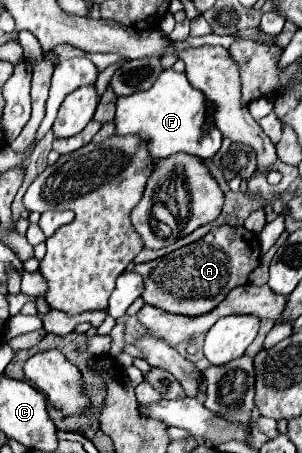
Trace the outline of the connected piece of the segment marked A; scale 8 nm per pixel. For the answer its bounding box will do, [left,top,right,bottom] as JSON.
[135,226,253,316]

